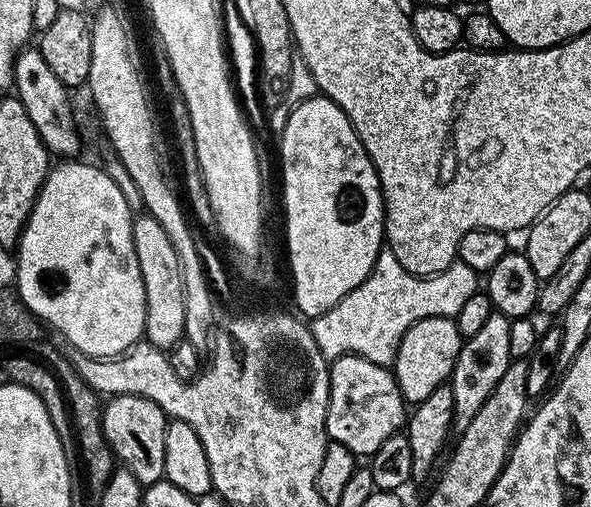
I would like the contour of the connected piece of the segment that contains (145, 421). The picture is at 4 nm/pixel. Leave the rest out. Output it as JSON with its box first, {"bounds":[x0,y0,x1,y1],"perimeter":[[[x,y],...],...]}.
{"bounds":[102,395,168,487],"perimeter":[[[124,395],[111,397],[102,406],[102,419],[105,422],[106,444],[114,452],[115,458],[143,487],[165,478],[164,439],[168,418],[164,410],[152,399]]]}

